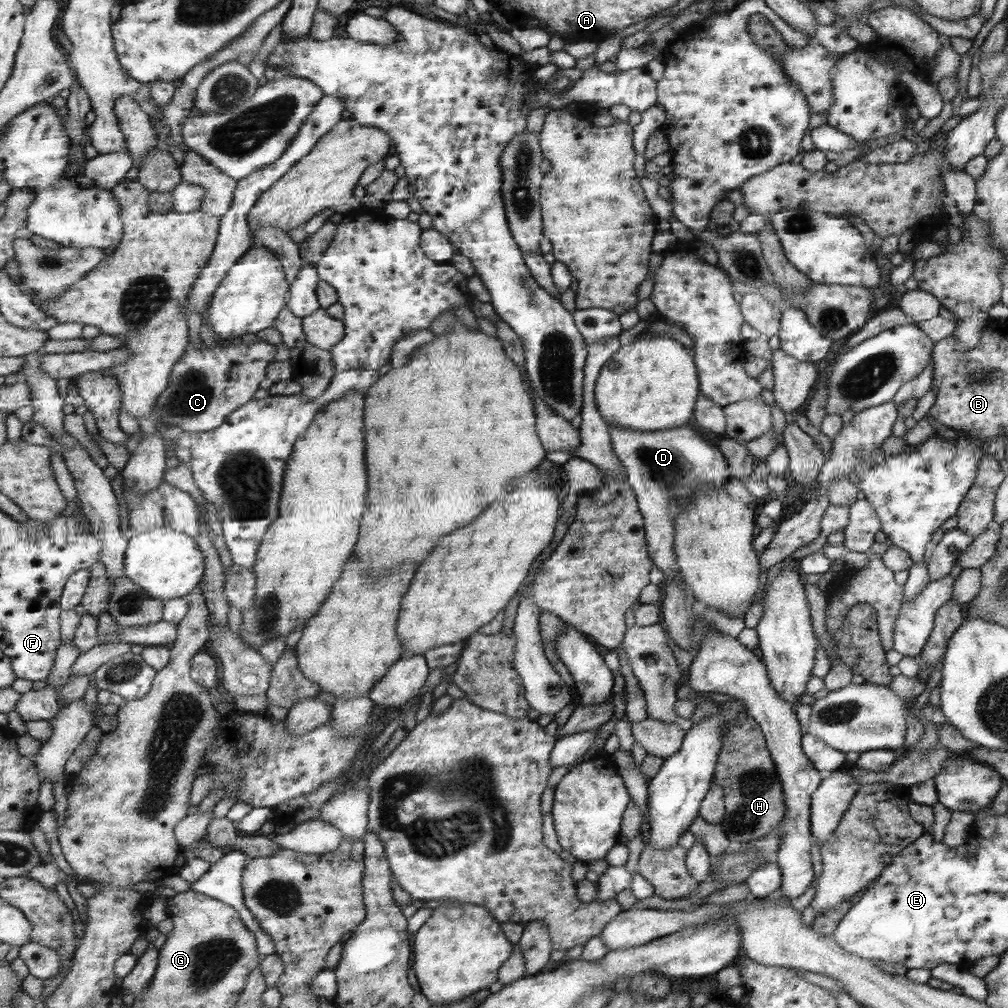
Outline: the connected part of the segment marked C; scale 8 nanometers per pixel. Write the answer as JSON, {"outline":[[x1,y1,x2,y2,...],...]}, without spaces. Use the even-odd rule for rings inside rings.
{"outline":[[257,340,245,346,238,341,229,344,217,343,209,350,201,342,200,348,190,346,186,356,175,365,169,388,160,396,152,417,157,426,177,427,181,432,213,432,226,423,227,416,247,404,261,382,267,378,269,364,275,361,277,348,269,342]]}

